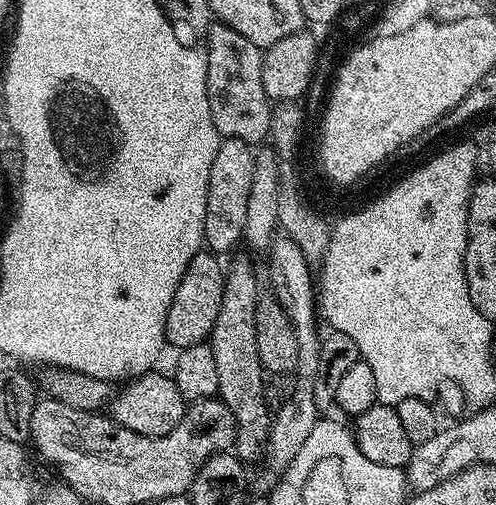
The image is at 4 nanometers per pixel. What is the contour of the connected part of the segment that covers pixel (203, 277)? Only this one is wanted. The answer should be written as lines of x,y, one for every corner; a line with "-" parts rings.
209,250
196,253
184,270
184,278
180,278
180,286
176,286
166,319
166,344
174,350
201,344
210,335
216,314
220,314
220,298
226,289
224,264
218,260
221,259

